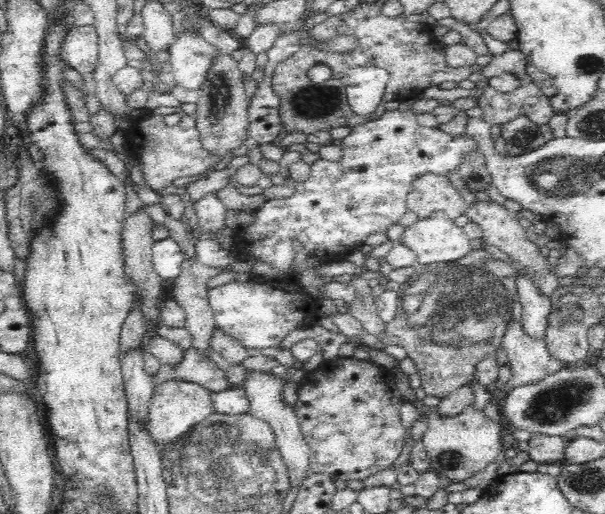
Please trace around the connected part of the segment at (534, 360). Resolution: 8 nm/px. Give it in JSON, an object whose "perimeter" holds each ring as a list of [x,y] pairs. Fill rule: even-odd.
{"perimeter":[[[510,318],[501,344],[508,354],[508,361],[512,369],[512,377],[502,391],[496,394],[501,403],[508,393],[516,387],[546,381],[547,377],[556,373],[563,365],[553,359],[548,352],[544,340],[534,340],[523,331],[520,321]]]}

